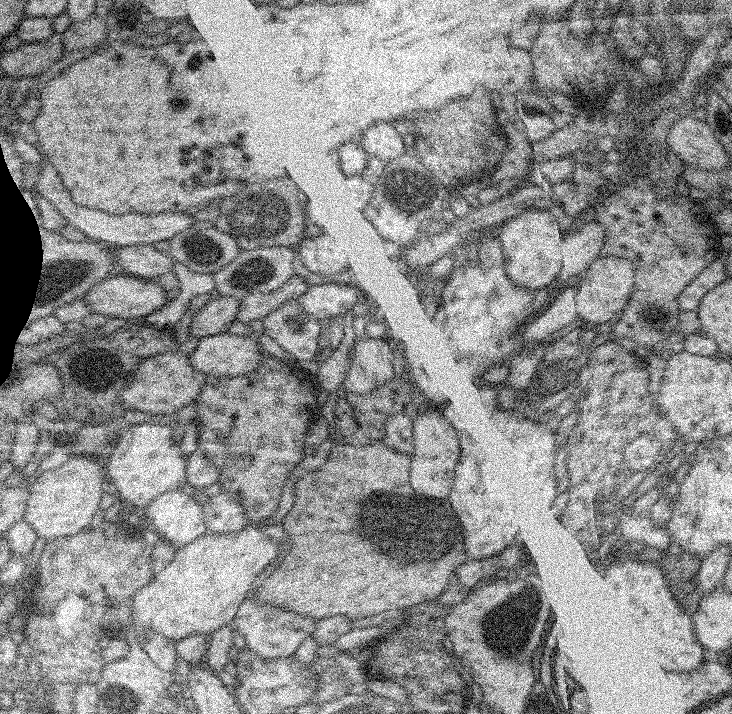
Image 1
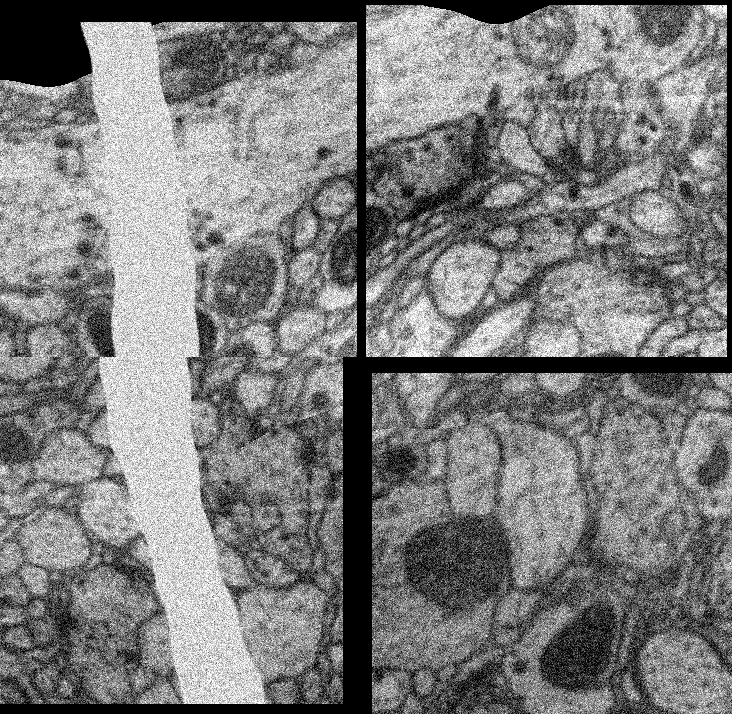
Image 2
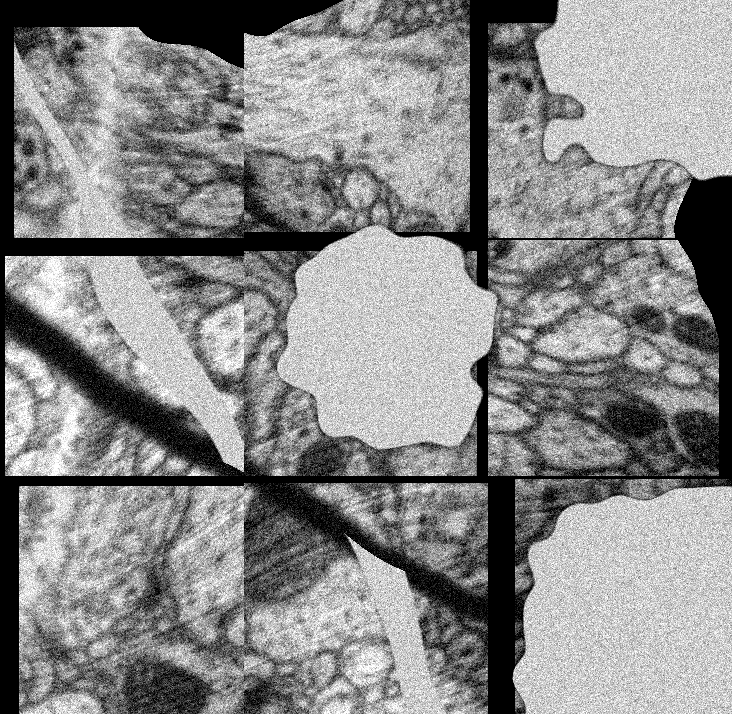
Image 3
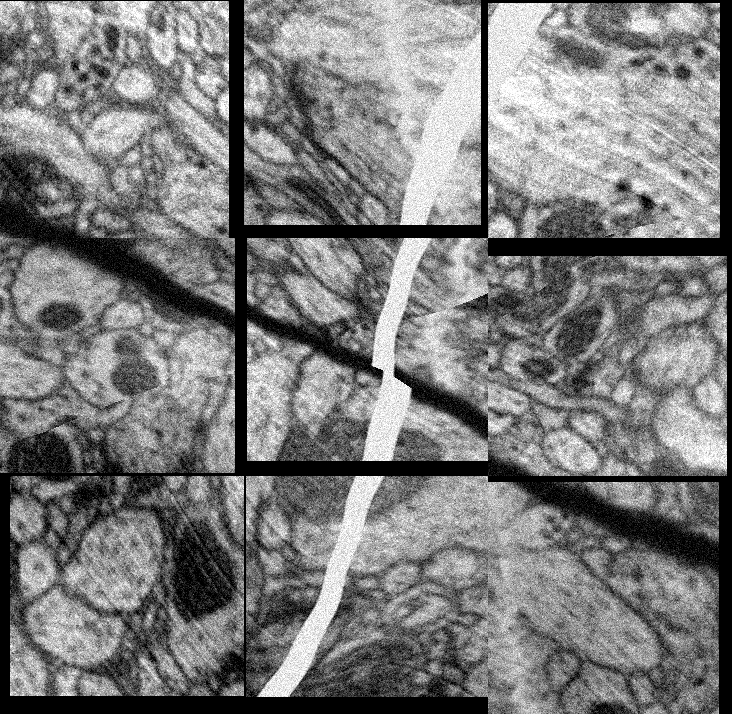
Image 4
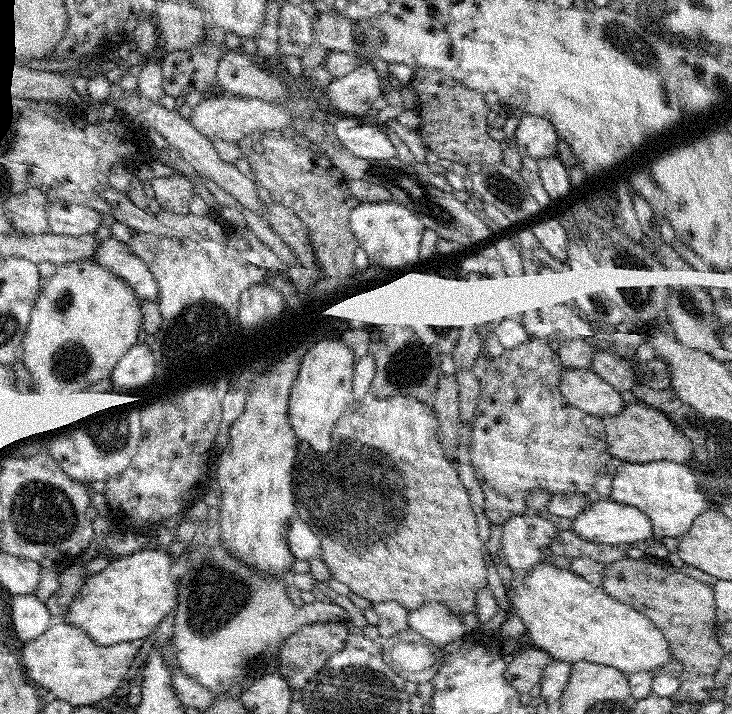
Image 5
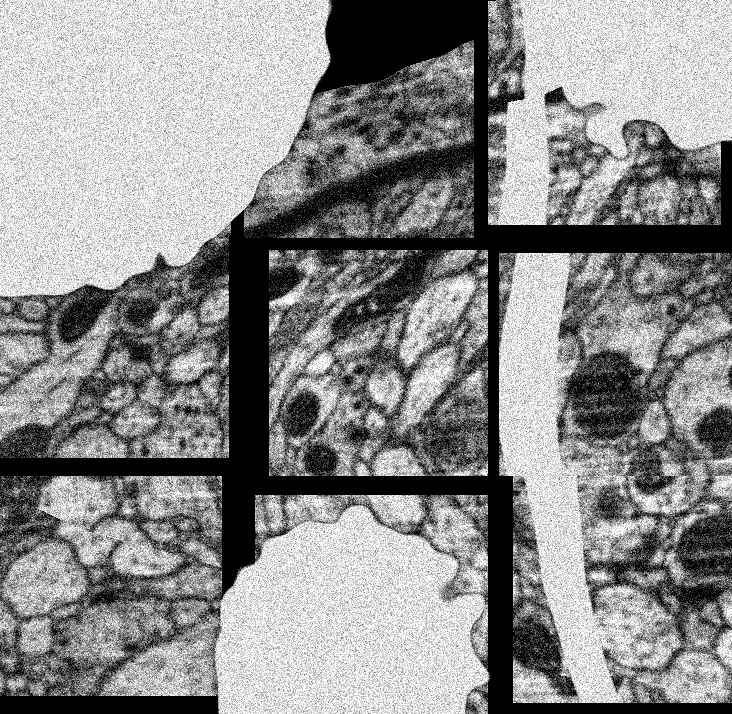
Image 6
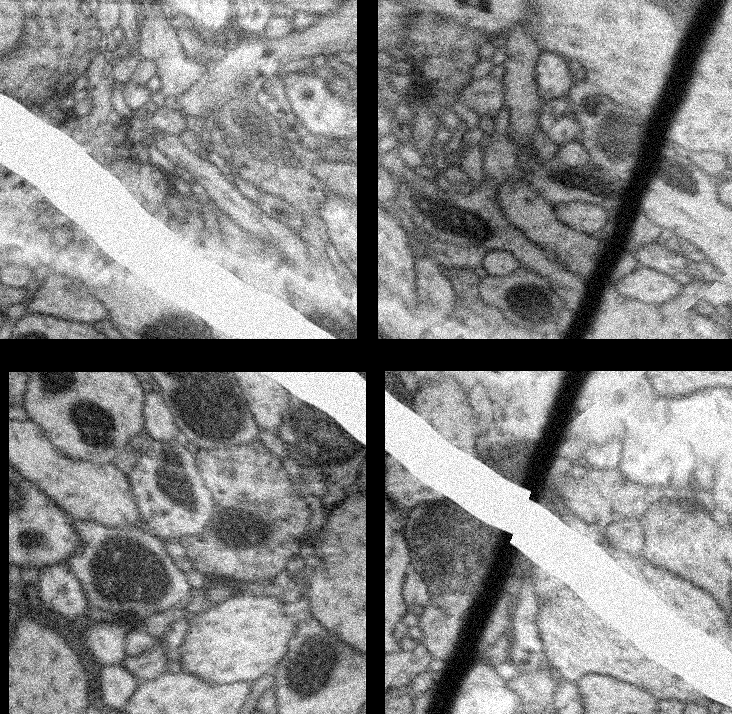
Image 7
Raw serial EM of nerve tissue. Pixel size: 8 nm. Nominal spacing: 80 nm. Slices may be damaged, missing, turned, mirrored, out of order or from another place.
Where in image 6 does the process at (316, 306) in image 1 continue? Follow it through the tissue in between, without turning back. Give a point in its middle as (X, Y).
(189, 366)

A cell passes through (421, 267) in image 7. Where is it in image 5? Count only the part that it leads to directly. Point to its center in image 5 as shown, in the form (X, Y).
(253, 473)

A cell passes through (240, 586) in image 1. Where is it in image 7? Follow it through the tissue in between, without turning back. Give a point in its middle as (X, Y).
(585, 635)

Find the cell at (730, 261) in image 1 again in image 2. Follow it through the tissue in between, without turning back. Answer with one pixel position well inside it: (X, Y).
(703, 317)

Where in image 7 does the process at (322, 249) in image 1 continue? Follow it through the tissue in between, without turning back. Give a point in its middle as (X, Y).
(586, 218)

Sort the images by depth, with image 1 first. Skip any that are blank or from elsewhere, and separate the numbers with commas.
1, 2, 3, 4, 5, 6, 7

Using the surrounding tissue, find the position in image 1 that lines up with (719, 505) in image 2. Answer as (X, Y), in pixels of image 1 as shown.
(689, 434)

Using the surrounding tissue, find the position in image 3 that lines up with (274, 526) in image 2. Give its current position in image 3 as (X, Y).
(442, 534)

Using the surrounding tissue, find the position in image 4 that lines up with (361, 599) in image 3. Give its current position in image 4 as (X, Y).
(452, 515)

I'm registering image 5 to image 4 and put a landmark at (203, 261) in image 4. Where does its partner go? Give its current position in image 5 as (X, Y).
(294, 258)

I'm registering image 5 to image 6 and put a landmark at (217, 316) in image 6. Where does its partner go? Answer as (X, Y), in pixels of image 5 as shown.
(553, 251)

